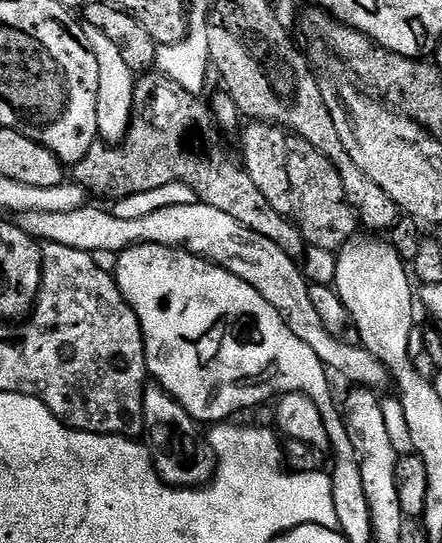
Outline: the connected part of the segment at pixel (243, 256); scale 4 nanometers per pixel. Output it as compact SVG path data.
M201 203L164 207L140 219L120 219L117 212L105 213L102 209L90 208L83 207L76 211L28 211L17 214L16 224L39 243L51 241L95 255L117 255L134 245L163 245L185 249L187 253L203 257L224 271L244 279L248 287L256 287L256 291L260 291L260 295L264 295L264 299L268 299L268 303L280 311L280 319L288 323L288 331L292 331L296 339L308 343L316 359L320 359L320 363L331 374L339 373L340 376L347 377L351 386L375 391L381 390L382 384L387 384L386 369L367 349L361 345L349 346L342 341L341 336L330 333L324 323L320 323L320 315L310 302L310 285L302 274L299 262L280 251L272 239L264 239L264 235L248 231L248 227L232 219L232 215Z

